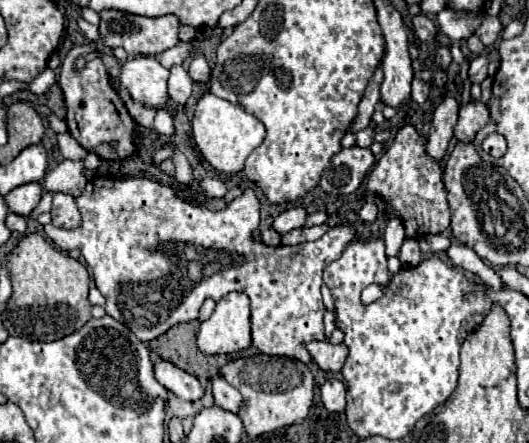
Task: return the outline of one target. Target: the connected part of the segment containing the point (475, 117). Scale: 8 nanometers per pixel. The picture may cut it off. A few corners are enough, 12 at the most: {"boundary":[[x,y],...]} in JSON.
{"boundary":[[482,100],[460,110],[454,136],[472,142],[490,114]]}

